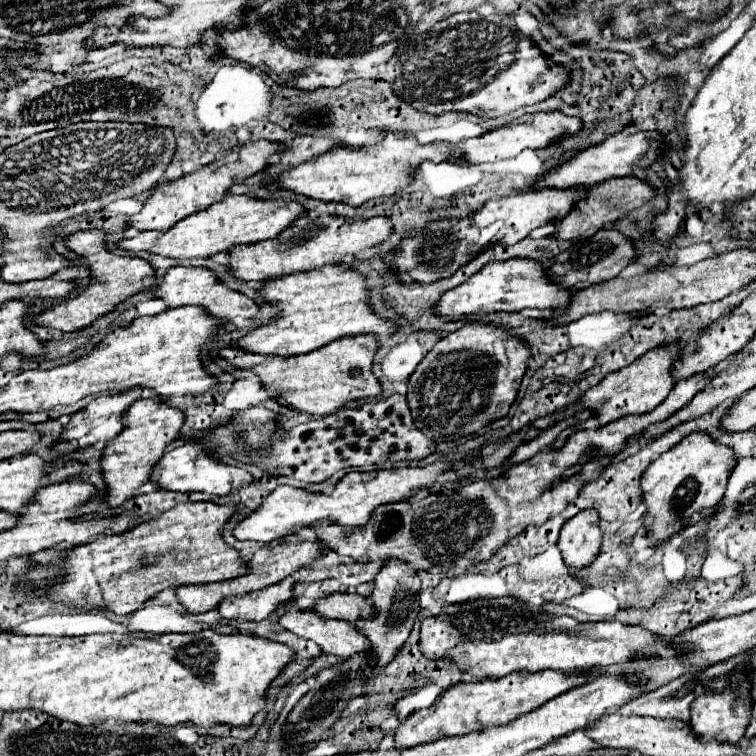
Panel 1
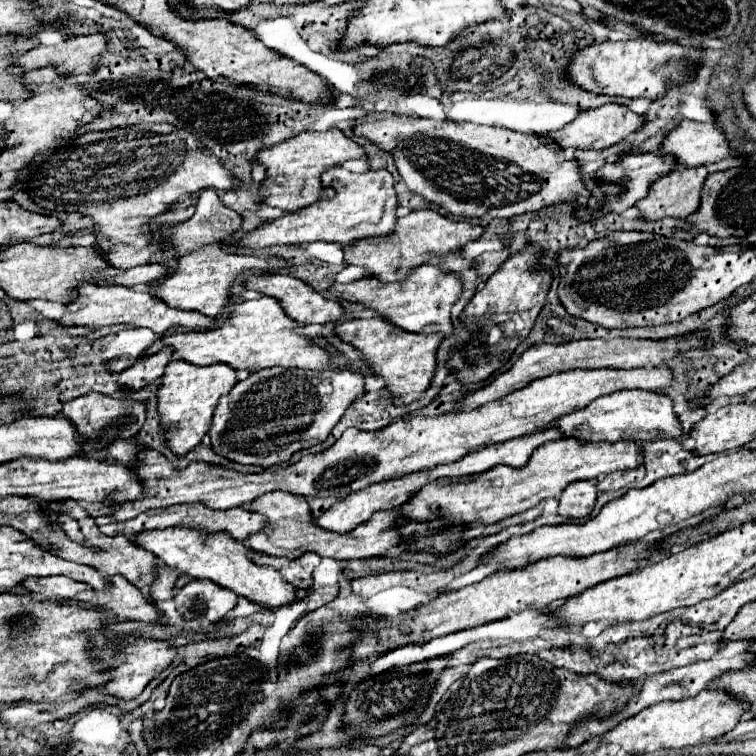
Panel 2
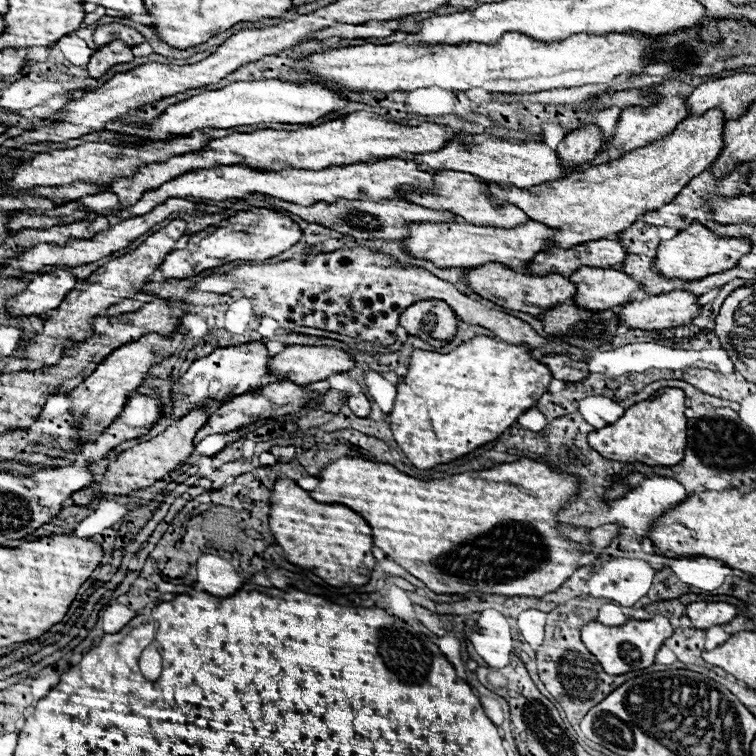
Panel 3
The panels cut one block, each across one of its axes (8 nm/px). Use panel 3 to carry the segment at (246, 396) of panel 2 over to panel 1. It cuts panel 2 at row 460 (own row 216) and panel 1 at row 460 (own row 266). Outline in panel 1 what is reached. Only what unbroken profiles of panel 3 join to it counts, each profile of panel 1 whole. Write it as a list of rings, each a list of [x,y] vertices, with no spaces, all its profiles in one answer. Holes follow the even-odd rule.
[[[186,442],[184,446],[166,452],[158,460],[156,468],[152,468],[150,480],[154,484],[158,484],[160,490],[170,490],[170,492],[204,492],[204,494],[224,496],[224,494],[232,492],[234,488],[248,486],[252,482],[252,476],[246,470],[238,468],[238,466],[220,464],[218,460],[214,460],[204,450],[202,444],[198,444],[198,442]]]

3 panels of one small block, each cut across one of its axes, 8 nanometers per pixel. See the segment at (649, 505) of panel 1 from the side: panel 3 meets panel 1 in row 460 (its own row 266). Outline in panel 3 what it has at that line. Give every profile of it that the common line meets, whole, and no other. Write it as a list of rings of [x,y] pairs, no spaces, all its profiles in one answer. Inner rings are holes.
[[[690,224],[686,230],[680,230],[672,240],[660,242],[656,252],[656,272],[660,272],[666,280],[700,280],[724,270],[730,270],[738,264],[738,260],[750,252],[750,242],[742,238],[718,238],[702,224]]]

